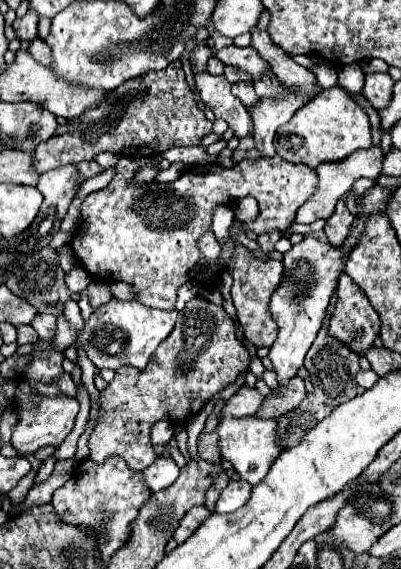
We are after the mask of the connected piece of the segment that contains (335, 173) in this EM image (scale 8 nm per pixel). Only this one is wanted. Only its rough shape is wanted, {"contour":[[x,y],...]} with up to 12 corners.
{"contour":[[381,146],[317,168],[319,186],[299,208],[297,222],[329,218],[359,178],[377,178]]}

